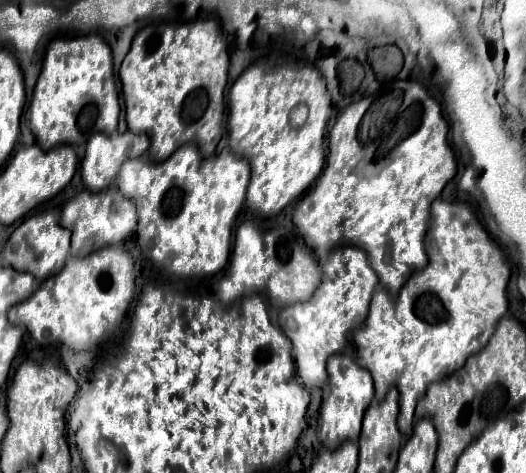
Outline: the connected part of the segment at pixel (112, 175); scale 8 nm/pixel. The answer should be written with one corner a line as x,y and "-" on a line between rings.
94,133
86,143
86,155
82,161
82,181
90,191
106,189
116,179
120,165
126,159
144,155
148,147
150,139
144,133

